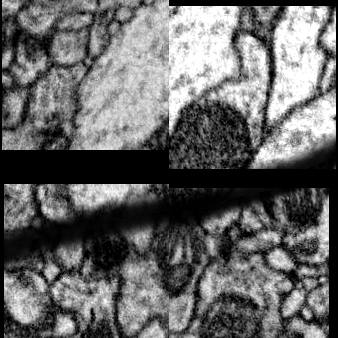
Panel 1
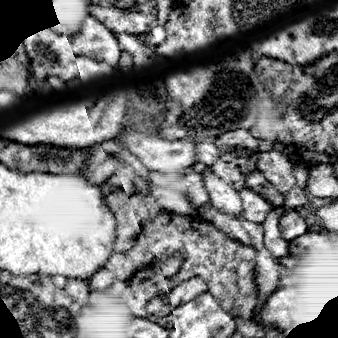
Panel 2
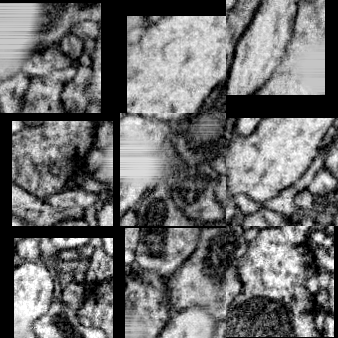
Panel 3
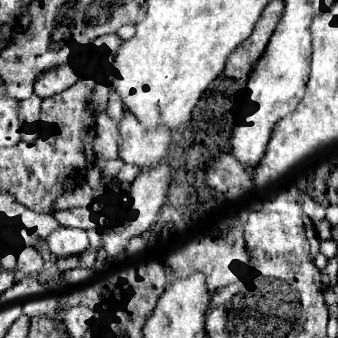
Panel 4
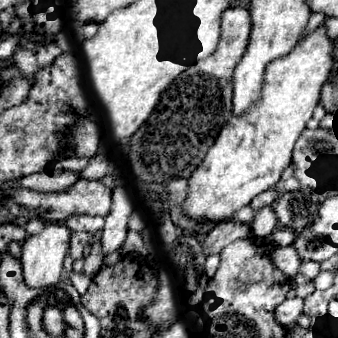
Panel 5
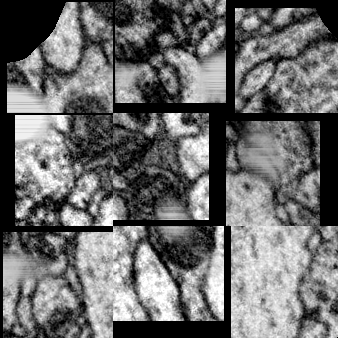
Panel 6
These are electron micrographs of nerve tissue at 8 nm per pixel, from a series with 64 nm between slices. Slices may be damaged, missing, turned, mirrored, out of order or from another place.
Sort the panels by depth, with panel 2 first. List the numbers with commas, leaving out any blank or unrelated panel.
2, 4, 3, 6, 5, 1

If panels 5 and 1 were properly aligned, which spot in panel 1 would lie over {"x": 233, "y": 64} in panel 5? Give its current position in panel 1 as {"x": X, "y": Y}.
{"x": 260, "y": 100}

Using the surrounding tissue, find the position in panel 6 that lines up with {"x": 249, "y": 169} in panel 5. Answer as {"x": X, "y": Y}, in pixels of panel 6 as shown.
{"x": 104, "y": 245}

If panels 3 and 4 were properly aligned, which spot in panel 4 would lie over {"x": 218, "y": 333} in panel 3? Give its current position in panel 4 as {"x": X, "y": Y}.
{"x": 206, "y": 312}

